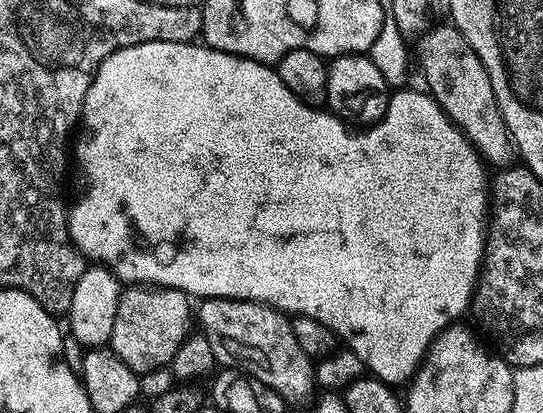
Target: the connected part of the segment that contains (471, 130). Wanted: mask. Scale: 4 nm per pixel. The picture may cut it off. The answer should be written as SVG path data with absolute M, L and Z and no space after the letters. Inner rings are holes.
M435 25L424 31L418 36L416 43L419 44L413 47L414 58L415 55L419 58L419 71L427 82L426 90L488 164L510 164L513 144L507 134L507 126L495 108L493 85L489 85L485 65L481 65L477 53L473 53L473 49L463 40L463 34L454 25L446 26Z

